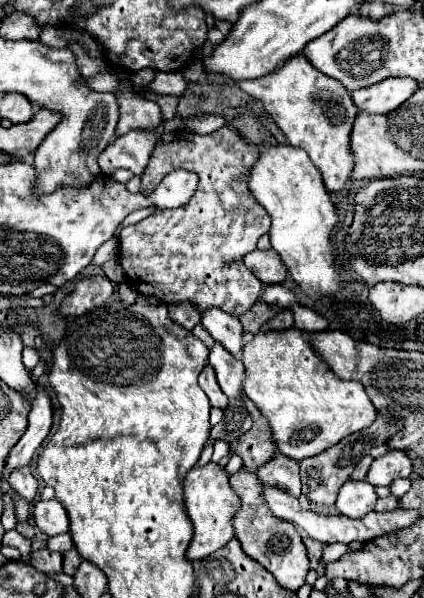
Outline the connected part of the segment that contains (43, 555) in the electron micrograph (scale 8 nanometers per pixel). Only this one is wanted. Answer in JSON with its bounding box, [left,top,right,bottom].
[31,552,63,572]

